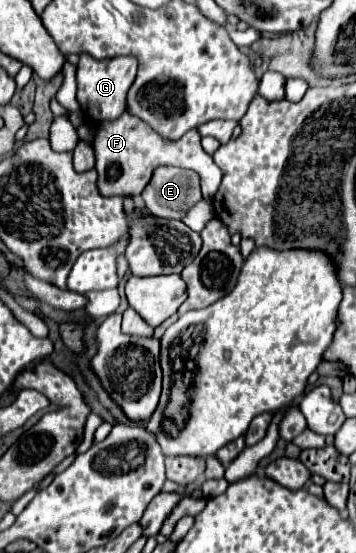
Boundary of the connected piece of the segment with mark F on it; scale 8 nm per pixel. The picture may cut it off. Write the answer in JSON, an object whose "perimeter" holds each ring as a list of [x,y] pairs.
{"perimeter":[[[128,108],[116,120],[98,122],[98,120],[86,118],[86,124],[92,128],[92,134],[94,134],[92,148],[96,156],[98,188],[104,196],[114,196],[114,194],[138,196],[144,190],[144,186],[150,182],[154,168],[164,166],[164,164],[198,172],[202,178],[202,194],[206,200],[212,200],[214,192],[220,186],[222,172],[214,164],[212,156],[202,150],[198,130],[190,130],[186,132],[186,136],[178,140],[162,140],[162,136],[158,136],[148,124],[142,124],[138,116],[130,116]]]}

